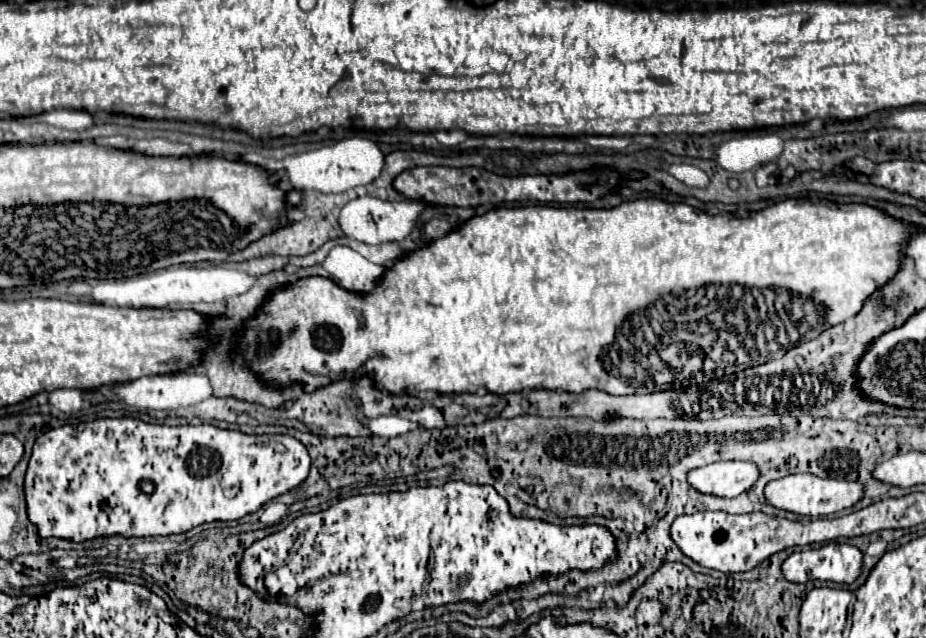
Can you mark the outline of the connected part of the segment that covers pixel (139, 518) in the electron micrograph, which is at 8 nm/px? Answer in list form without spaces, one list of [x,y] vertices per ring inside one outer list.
[[[103,418],[103,420],[91,420],[83,424],[65,424],[59,428],[53,428],[45,434],[41,434],[35,440],[33,454],[29,460],[29,468],[25,474],[25,502],[27,502],[27,516],[31,524],[37,526],[37,534],[41,538],[63,538],[73,542],[85,542],[101,536],[125,536],[125,538],[145,538],[145,536],[169,536],[169,534],[181,534],[187,532],[203,522],[213,520],[239,520],[251,512],[257,512],[265,502],[277,498],[279,494],[285,494],[293,488],[297,488],[307,476],[309,476],[309,454],[307,448],[295,440],[293,436],[281,436],[281,434],[263,434],[263,436],[249,436],[237,430],[221,430],[209,424],[201,426],[159,426],[159,424],[147,424],[143,420],[135,418]]]

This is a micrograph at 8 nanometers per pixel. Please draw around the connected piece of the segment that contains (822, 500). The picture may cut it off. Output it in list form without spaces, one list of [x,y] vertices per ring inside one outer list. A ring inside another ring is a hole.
[[[791,474],[779,480],[771,480],[765,484],[765,500],[773,508],[805,514],[805,516],[829,516],[843,508],[853,506],[863,498],[863,486],[851,480],[833,480],[833,478],[819,478],[815,474]]]

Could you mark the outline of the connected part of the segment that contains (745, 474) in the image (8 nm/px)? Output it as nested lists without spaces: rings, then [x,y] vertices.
[[[731,460],[715,462],[687,472],[687,482],[701,494],[735,498],[741,492],[749,490],[759,476],[759,470],[753,462]]]

